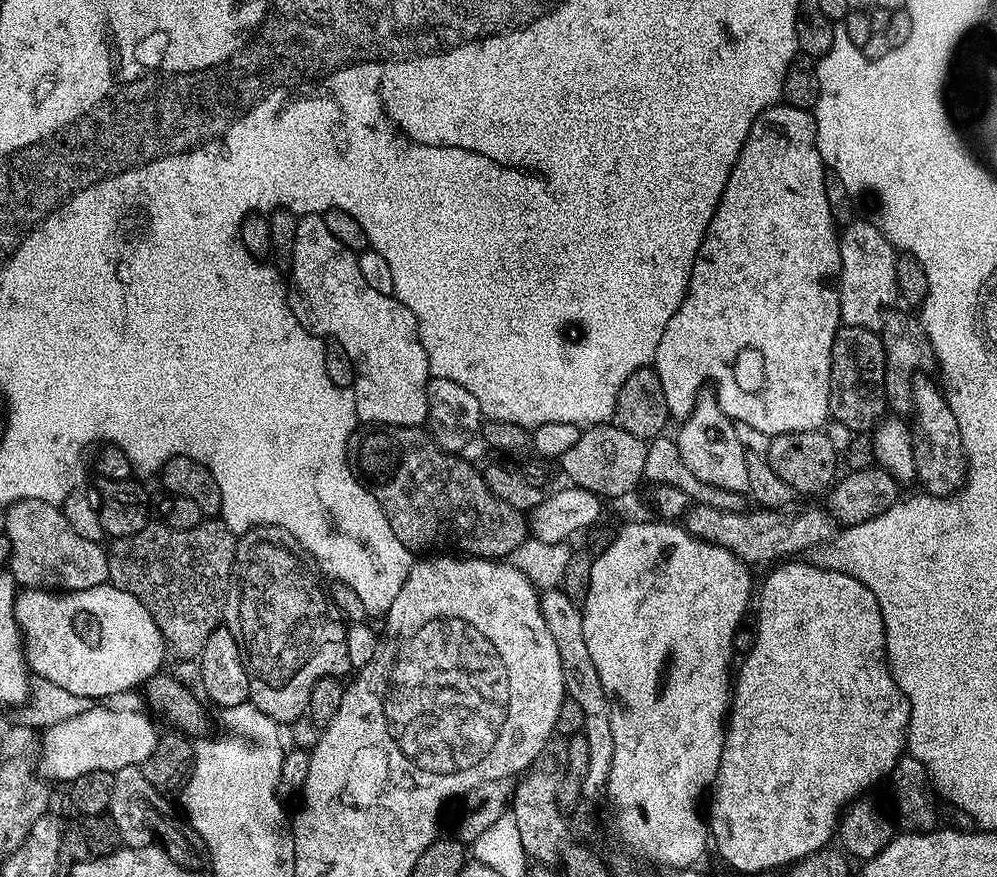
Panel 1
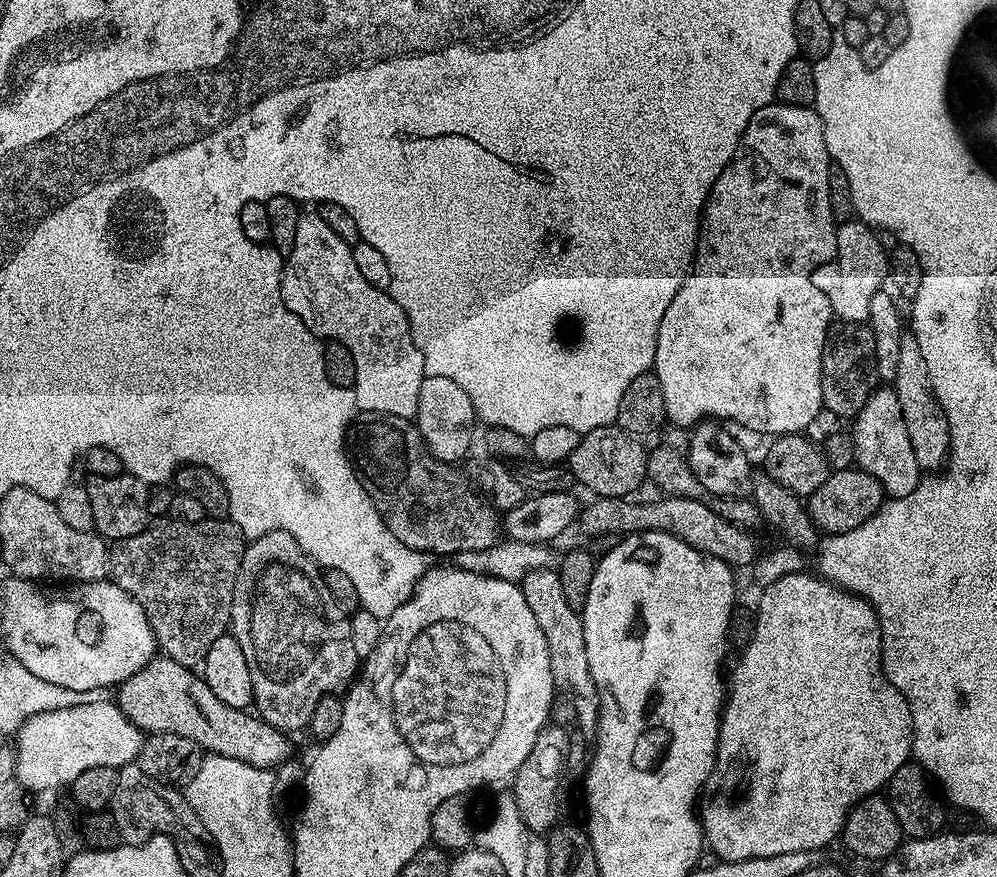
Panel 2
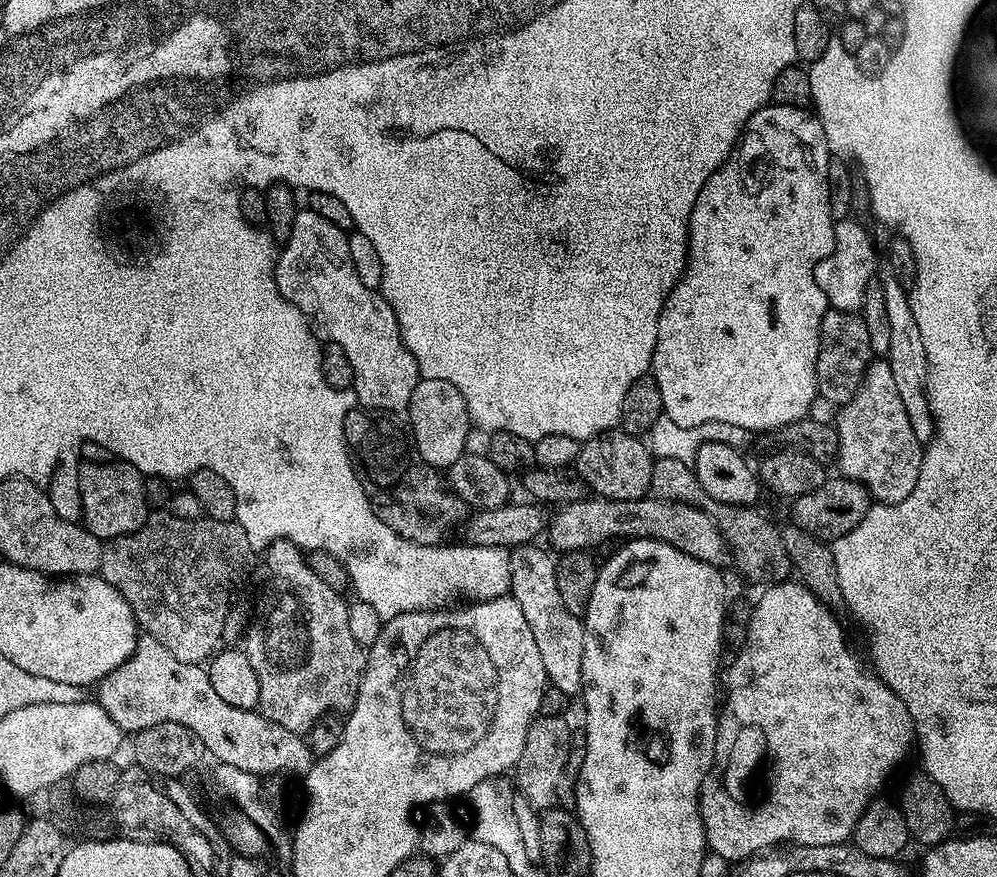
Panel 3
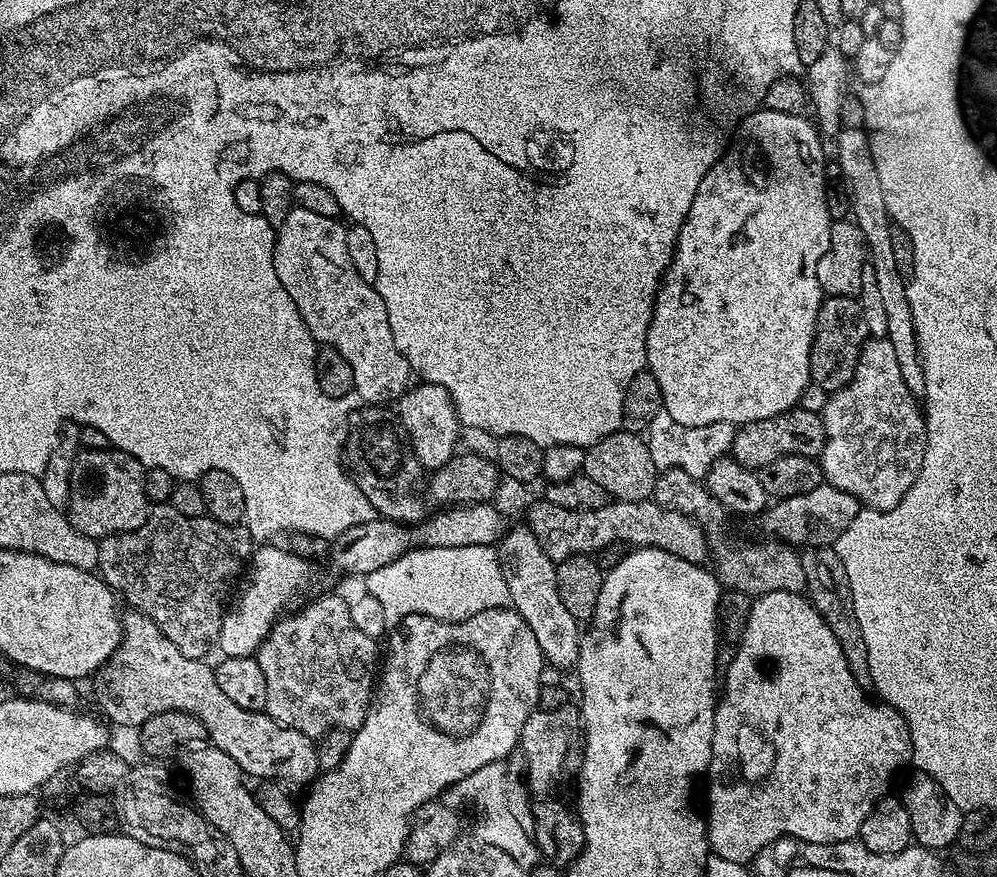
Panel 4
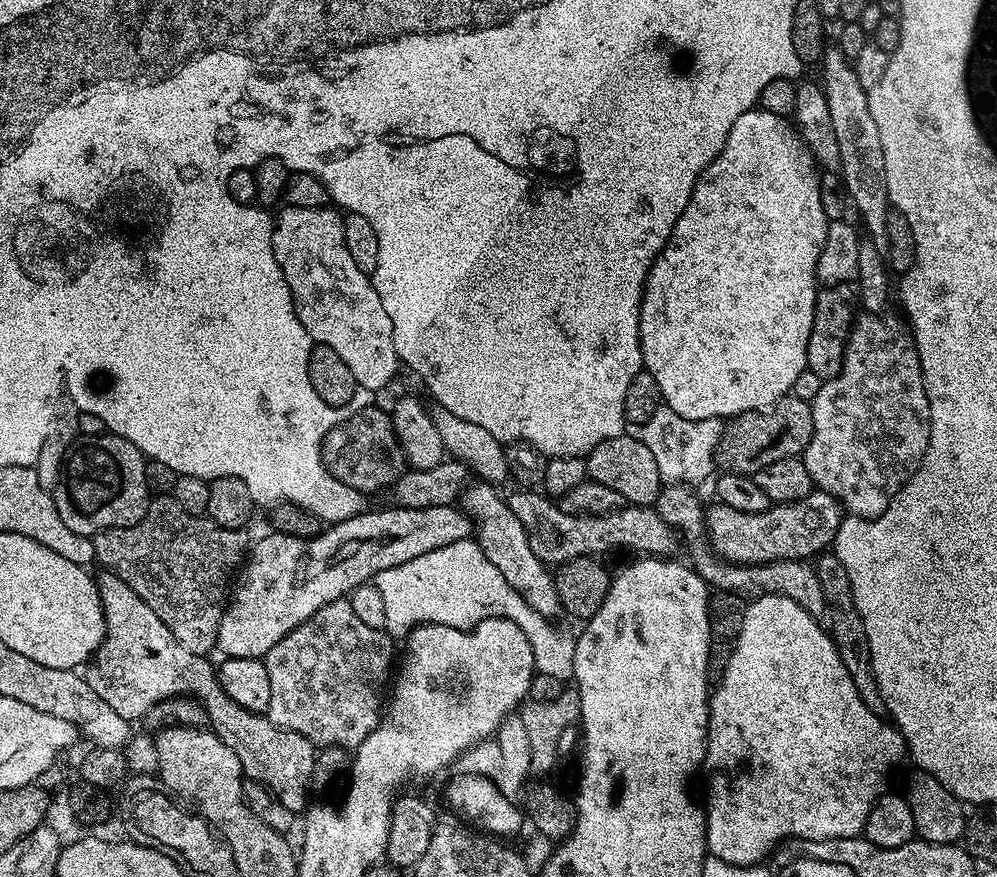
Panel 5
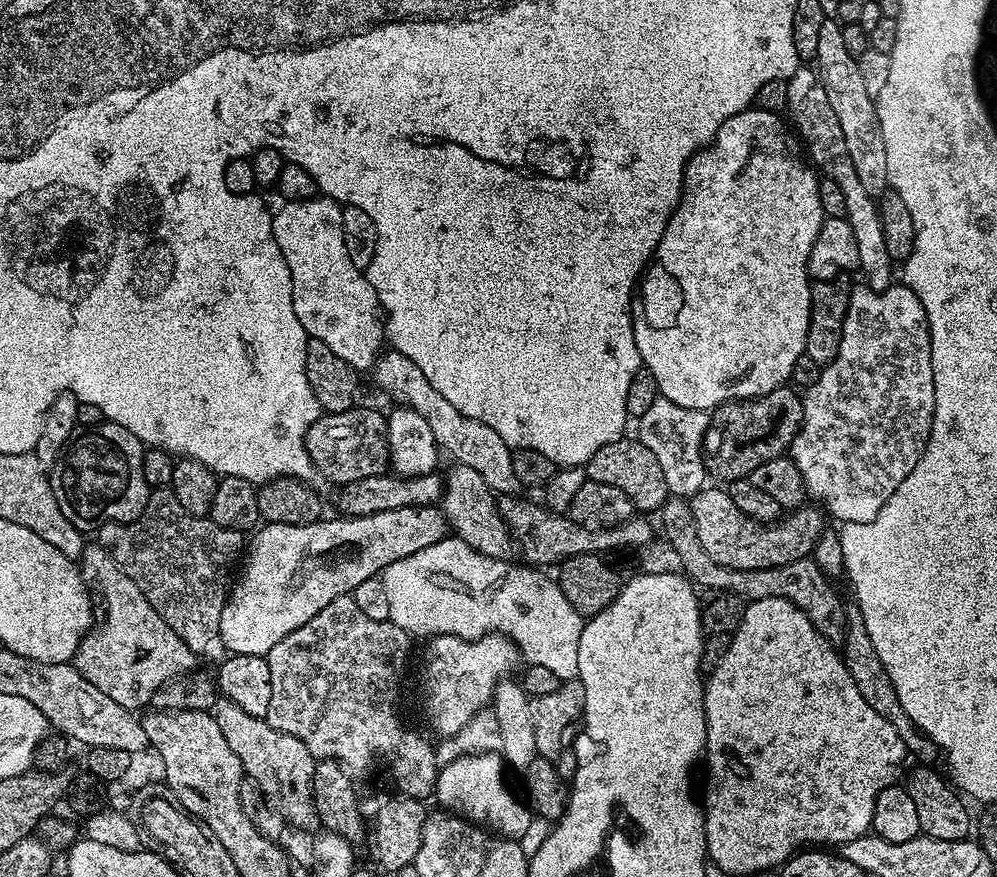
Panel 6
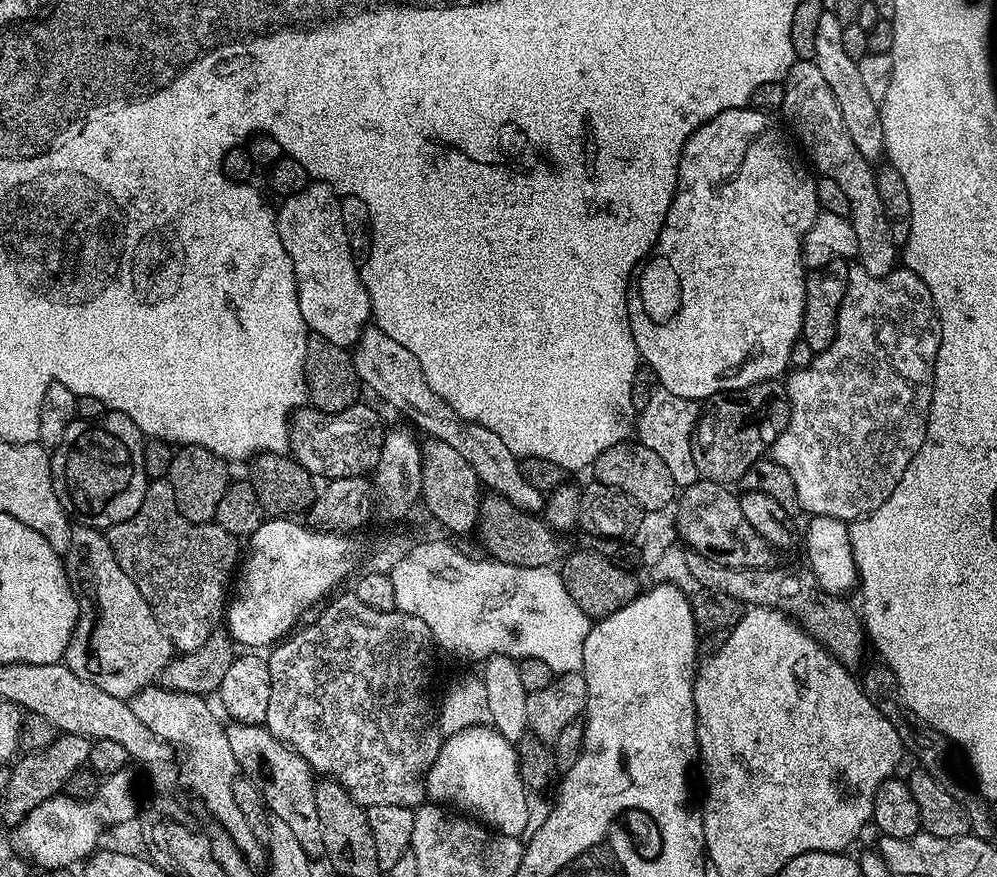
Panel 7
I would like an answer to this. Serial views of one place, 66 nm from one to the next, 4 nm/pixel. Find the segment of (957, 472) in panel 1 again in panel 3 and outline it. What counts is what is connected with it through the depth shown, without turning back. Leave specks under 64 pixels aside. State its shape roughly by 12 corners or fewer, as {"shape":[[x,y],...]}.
{"shape":[[885,271],[886,359],[914,438],[936,435],[926,346],[909,289]]}

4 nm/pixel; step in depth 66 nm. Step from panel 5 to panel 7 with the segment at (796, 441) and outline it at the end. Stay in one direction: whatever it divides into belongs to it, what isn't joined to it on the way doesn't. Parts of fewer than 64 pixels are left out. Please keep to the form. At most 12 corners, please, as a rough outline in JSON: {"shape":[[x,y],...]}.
{"shape":[[776,380],[721,392],[692,438],[701,480],[735,485],[790,422]]}

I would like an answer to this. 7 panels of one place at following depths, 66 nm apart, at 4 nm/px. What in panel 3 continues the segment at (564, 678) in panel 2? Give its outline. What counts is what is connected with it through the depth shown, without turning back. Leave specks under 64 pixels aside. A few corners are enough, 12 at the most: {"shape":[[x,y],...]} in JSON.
{"shape":[[511,549],[510,595],[522,606],[551,687],[583,689],[581,617],[558,595],[556,560]]}

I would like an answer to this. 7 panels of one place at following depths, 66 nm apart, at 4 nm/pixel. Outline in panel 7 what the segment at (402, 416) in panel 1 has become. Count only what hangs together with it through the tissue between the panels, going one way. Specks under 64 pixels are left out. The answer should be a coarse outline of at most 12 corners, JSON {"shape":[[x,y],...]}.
{"shape":[[283,197],[278,238],[309,333],[351,349],[374,316],[341,197]]}

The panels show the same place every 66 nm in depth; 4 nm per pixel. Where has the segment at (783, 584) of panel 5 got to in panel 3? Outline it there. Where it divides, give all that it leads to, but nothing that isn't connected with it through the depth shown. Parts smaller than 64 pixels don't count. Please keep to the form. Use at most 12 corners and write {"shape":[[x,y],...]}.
{"shape":[[657,459],[650,492],[710,514],[734,568],[760,586],[789,579],[778,524],[702,490],[692,464]]}

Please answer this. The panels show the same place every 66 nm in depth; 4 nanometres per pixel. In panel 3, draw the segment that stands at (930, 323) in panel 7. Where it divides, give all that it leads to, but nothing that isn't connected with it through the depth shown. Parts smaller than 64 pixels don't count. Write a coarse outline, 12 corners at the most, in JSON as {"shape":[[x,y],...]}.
{"shape":[[887,359],[834,419],[839,475],[873,501],[918,486],[914,438]]}

